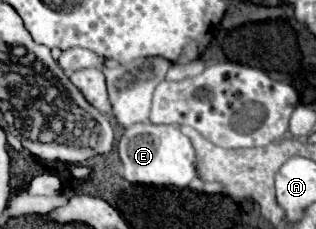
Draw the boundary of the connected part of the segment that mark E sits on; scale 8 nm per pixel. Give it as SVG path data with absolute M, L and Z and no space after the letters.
M142 122L126 128L122 138L118 140L118 156L122 162L122 178L132 184L186 188L192 178L196 178L194 148L176 126L156 126L150 122Z

